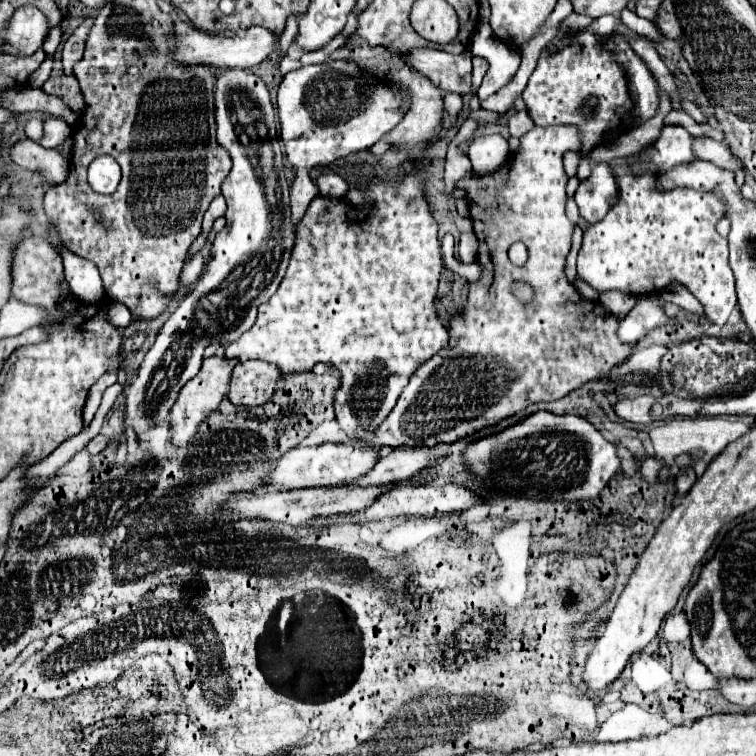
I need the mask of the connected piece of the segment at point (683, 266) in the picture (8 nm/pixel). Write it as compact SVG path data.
M624 157L622 161L610 161L612 163L612 173L616 177L616 183L618 183L618 193L620 193L620 199L616 201L616 205L608 211L608 215L596 223L596 225L590 225L588 231L584 233L584 241L582 241L582 247L580 247L580 253L578 253L578 275L590 285L594 287L598 293L602 291L610 291L610 289L618 289L618 291L624 291L624 293L632 293L632 295L642 295L642 293L658 293L662 291L664 287L668 287L672 281L678 281L682 283L686 289L690 289L690 293L704 305L704 313L706 317L716 323L716 325L724 325L732 313L732 309L736 307L736 291L734 291L734 275L732 275L732 269L730 265L726 263L726 239L718 235L716 231L716 223L722 219L724 215L724 201L720 201L716 195L712 193L700 193L700 191L692 191L692 189L672 189L672 191L656 191L656 175L652 175L650 171L644 171L644 173L634 173L628 165L630 161L634 161L634 157Z

